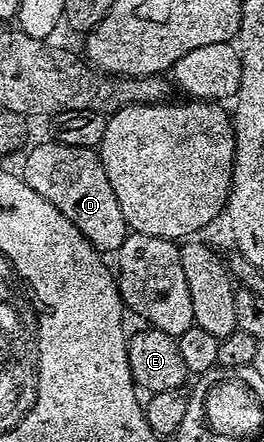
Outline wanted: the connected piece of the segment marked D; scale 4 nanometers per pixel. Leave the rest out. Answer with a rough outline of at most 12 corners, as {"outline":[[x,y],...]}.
{"outline":[[44,140],[21,176],[100,254],[129,232],[102,156]]}

